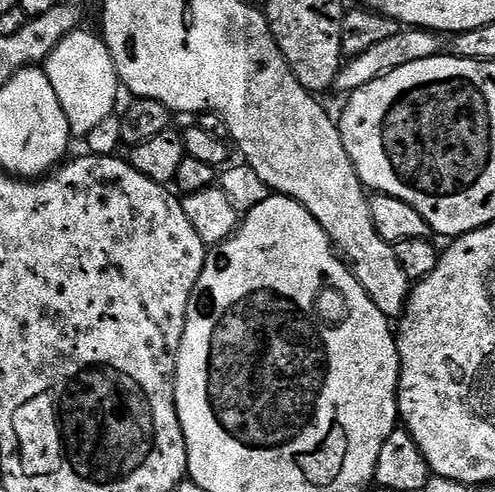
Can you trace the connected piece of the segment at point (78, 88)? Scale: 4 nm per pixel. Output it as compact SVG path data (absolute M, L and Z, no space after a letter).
M81 28L67 34L42 66L50 76L50 84L54 84L58 104L62 104L62 112L66 112L66 120L76 136L87 136L101 120L113 114L117 109L116 97L122 94L120 77L116 75L114 60L103 37L96 35L95 38L86 30Z

